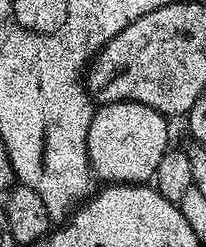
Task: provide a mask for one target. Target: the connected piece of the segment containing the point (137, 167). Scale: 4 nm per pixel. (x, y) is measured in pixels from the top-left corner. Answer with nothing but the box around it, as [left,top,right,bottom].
[88,102,170,184]

